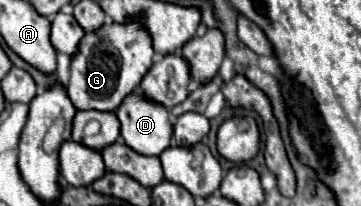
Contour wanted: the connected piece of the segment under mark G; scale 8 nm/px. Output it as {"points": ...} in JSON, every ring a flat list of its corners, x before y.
{"points":[[138,22,104,24,96,32,88,32,80,42,80,52,72,58,70,80,66,84,68,98,76,110,100,110,114,112,124,96,132,94,148,68,152,66,152,40]]}

